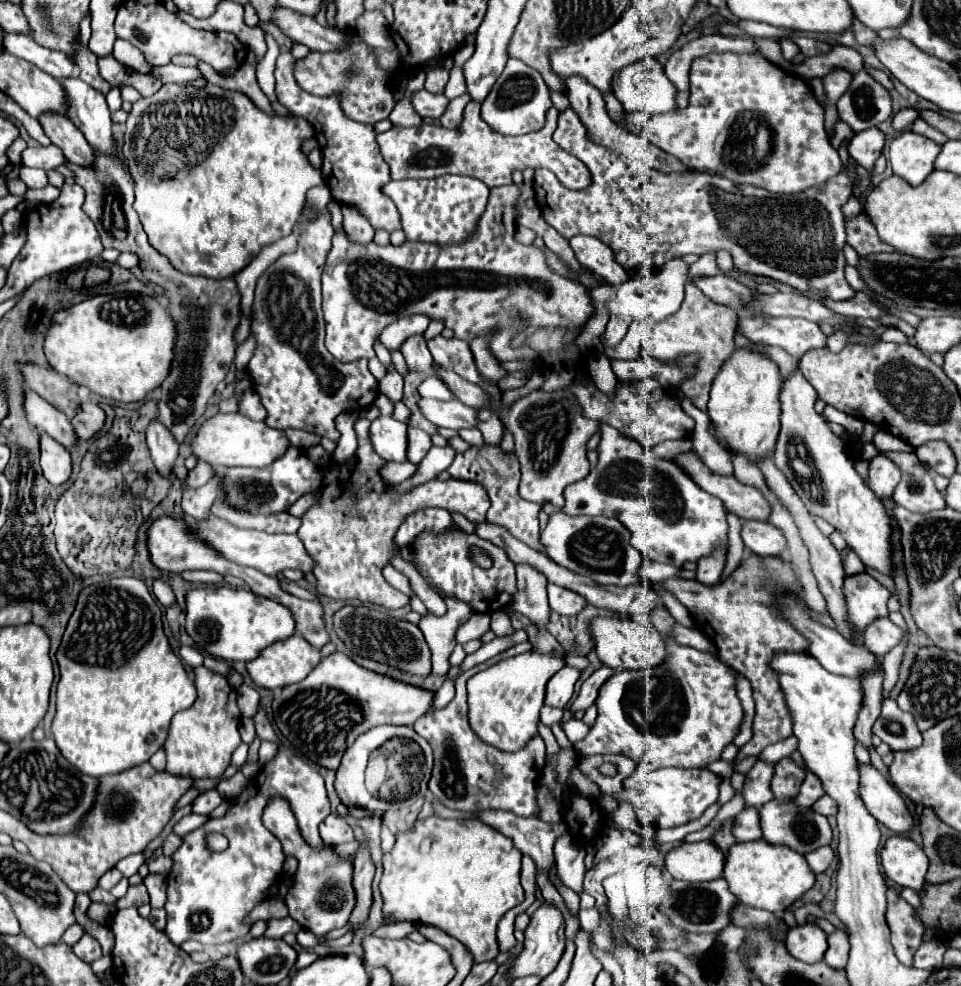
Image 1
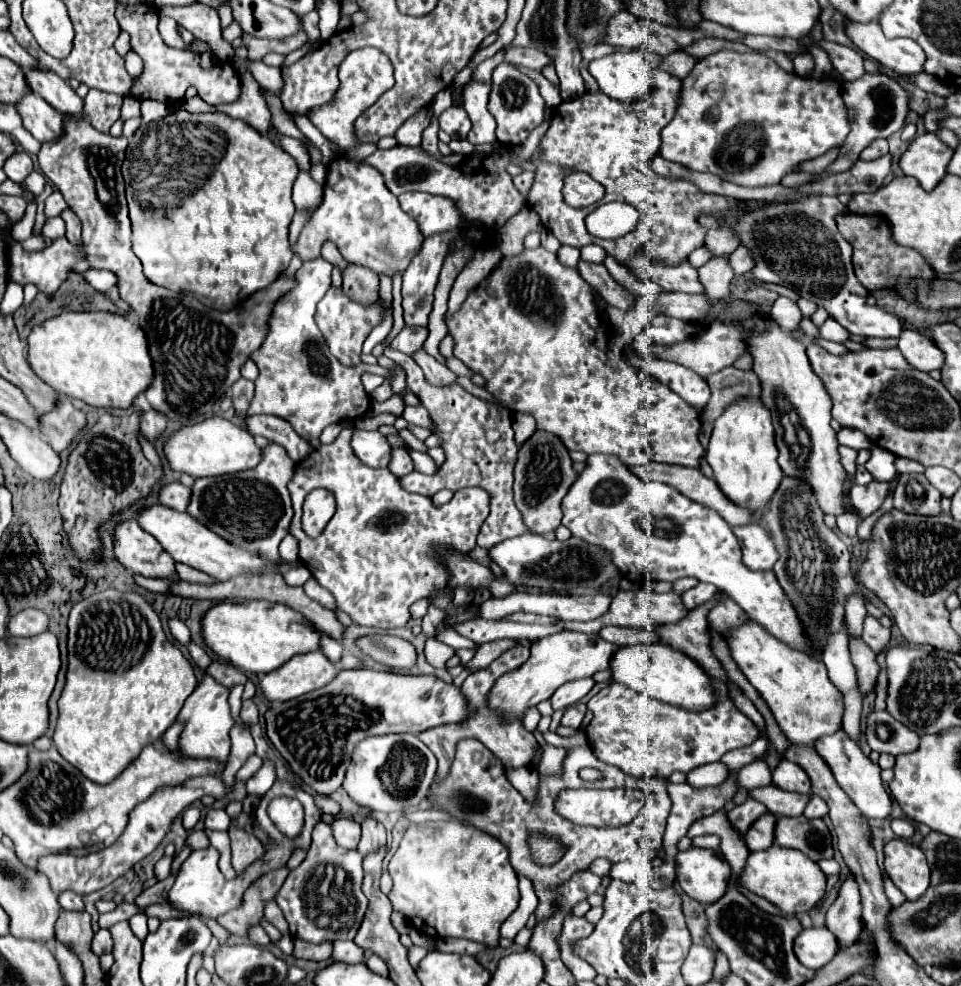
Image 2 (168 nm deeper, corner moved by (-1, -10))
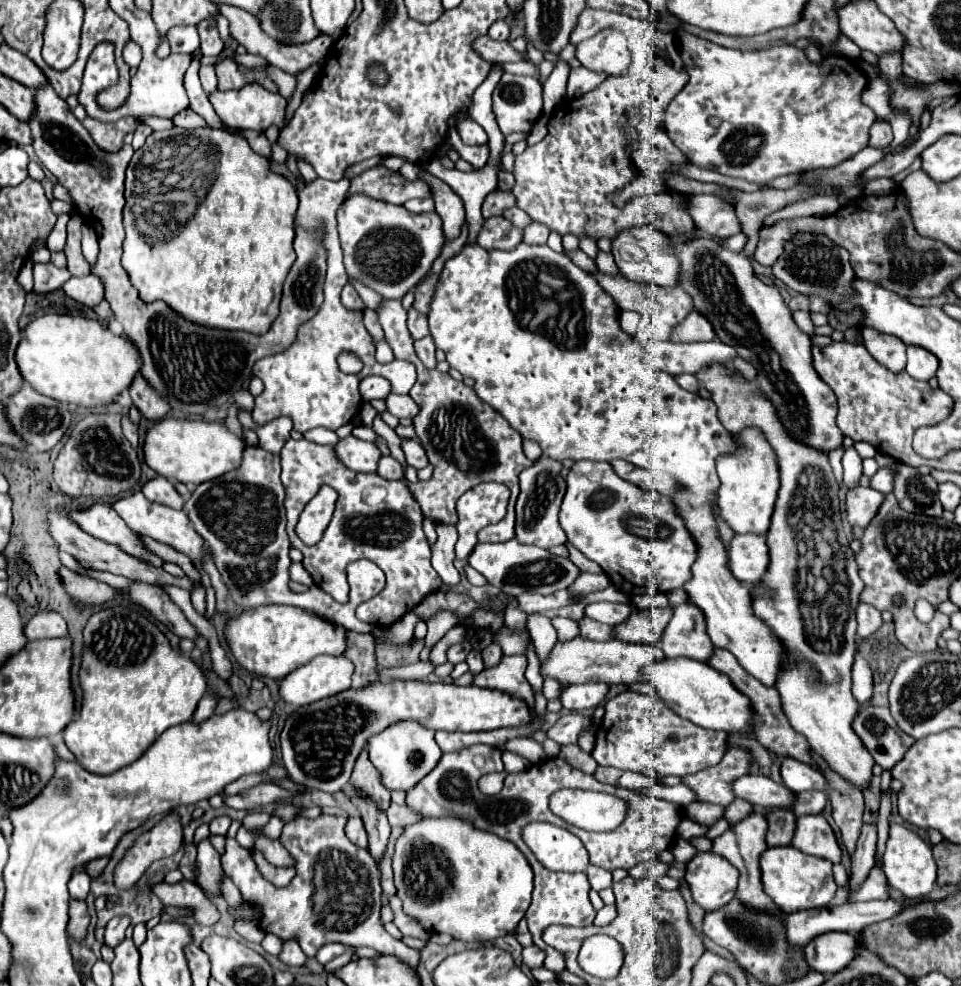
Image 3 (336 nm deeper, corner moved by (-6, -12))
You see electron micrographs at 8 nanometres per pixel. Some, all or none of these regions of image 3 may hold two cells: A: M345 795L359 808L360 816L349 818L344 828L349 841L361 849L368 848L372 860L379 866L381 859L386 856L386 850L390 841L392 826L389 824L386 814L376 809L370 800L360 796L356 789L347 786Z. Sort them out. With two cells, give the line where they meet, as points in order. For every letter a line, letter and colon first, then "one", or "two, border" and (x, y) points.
A: two, border (360, 816), (366, 833), (368, 847)

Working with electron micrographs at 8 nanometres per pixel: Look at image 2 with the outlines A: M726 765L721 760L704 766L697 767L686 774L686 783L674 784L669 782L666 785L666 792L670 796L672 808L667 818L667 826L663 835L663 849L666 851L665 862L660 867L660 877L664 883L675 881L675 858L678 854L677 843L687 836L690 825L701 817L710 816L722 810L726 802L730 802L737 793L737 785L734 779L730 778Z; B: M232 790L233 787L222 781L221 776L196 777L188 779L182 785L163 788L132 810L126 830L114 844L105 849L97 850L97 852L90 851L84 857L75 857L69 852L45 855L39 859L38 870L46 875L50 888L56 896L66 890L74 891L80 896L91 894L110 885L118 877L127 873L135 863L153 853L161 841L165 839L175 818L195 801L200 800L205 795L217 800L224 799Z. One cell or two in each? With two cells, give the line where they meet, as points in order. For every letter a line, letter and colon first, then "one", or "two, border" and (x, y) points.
A: two, border (729, 778), (727, 777), (718, 784), (704, 787), (694, 787), (685, 783)
B: one

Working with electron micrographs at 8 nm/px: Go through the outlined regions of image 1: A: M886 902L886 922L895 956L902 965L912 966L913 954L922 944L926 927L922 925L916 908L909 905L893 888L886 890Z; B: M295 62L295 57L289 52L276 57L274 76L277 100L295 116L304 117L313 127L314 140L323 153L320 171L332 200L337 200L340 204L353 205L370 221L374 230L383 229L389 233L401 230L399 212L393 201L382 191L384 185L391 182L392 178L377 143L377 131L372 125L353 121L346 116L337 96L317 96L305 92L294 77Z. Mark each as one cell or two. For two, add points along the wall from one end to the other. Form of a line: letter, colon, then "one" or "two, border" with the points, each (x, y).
A: one
B: one

